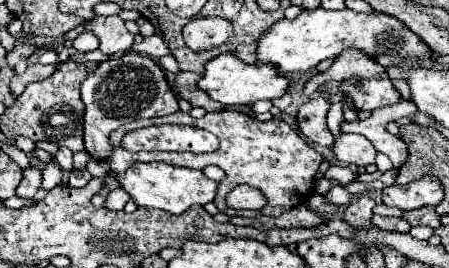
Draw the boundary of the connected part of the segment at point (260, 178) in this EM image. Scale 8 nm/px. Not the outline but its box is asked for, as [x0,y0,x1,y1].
[106,110,322,218]

